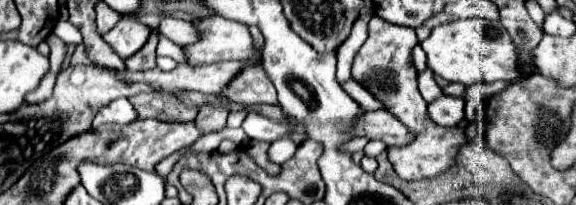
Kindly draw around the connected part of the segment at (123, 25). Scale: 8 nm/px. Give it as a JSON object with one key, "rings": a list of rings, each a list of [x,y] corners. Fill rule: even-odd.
{"rings":[[[124,17],[112,27],[108,33],[104,33],[104,39],[112,45],[112,49],[122,57],[132,57],[138,49],[144,47],[144,43],[150,37],[150,27],[138,23],[134,17]]]}

